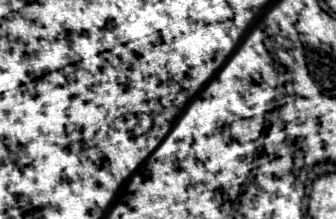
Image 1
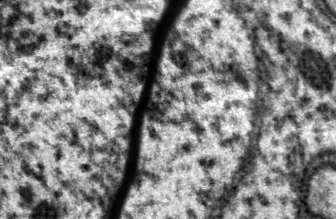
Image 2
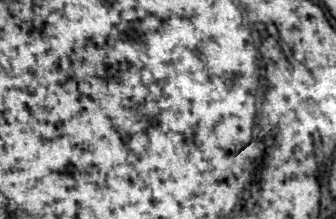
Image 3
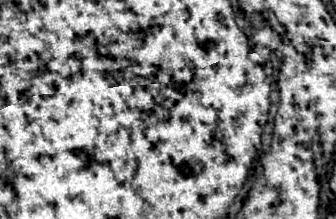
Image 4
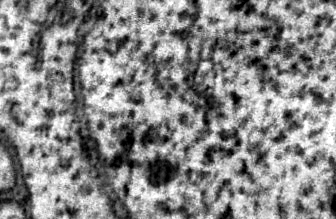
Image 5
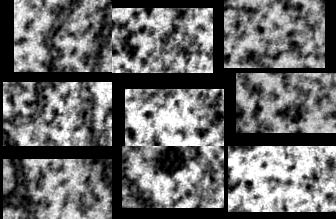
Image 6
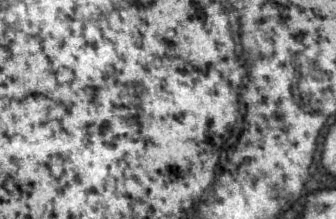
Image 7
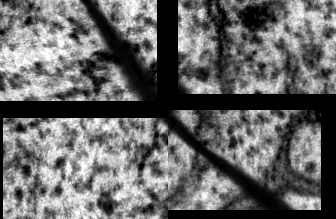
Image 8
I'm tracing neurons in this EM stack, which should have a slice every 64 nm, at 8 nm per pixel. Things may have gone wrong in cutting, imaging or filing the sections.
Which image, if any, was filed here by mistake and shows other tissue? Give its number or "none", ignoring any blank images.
none

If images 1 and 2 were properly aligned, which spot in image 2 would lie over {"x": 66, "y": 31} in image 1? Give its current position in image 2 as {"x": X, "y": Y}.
{"x": 67, "y": 29}

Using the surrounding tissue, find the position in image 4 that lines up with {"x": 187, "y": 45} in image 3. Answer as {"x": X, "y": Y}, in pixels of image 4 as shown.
{"x": 186, "y": 38}

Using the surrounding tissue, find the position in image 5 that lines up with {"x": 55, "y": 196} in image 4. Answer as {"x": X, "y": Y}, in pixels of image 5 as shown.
{"x": 291, "y": 197}

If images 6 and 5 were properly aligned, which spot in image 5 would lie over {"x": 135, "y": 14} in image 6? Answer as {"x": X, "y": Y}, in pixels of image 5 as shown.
{"x": 147, "y": 7}

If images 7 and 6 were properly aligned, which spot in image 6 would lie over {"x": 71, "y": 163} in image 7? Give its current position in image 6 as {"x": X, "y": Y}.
{"x": 267, "y": 155}

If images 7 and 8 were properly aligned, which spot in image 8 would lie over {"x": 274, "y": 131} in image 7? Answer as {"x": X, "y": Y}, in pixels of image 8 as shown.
{"x": 246, "y": 132}

